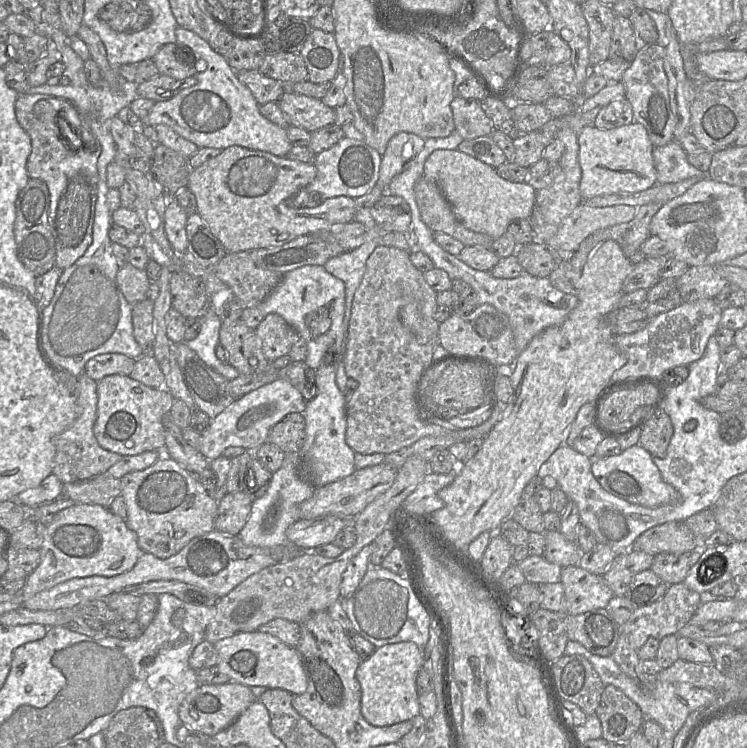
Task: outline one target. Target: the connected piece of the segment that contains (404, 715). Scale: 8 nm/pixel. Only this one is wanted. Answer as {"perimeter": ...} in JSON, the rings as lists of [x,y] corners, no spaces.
{"perimeter":[[[399,642],[378,647],[370,657],[361,661],[356,679],[361,686],[361,713],[377,727],[391,726],[420,715],[416,677],[423,668],[423,648],[414,642]]]}

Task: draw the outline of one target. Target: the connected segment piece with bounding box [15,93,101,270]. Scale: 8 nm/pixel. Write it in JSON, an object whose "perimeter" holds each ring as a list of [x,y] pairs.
{"perimeter":[[[19,94],[15,111],[19,124],[31,138],[31,153],[27,161],[28,176],[44,181],[49,190],[49,224],[55,241],[55,266],[64,270],[83,256],[92,243],[99,182],[97,162],[101,154],[101,144],[91,129],[82,128],[89,138],[89,148],[90,145],[95,145],[97,151],[89,152],[85,147],[85,142],[79,150],[68,149],[58,129],[53,125],[40,123],[33,115],[35,104],[50,97],[55,96]]]}

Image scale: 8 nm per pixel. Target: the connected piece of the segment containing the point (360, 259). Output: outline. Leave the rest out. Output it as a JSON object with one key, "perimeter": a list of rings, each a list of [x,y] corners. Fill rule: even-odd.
{"perimeter":[[[380,237],[373,238],[353,251],[343,252],[332,257],[324,265],[327,272],[342,280],[345,284],[344,327],[346,330],[352,313],[354,294],[366,271],[366,262],[379,245]]]}

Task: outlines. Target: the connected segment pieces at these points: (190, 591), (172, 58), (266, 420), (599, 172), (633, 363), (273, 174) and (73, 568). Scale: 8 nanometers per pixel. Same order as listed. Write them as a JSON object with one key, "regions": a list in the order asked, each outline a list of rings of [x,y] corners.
{"regions":[[[[160,580],[126,587],[122,590],[136,596],[171,594],[180,600],[198,606],[214,606],[219,597],[203,588],[176,580]]],[[[175,43],[163,45],[153,56],[159,74],[183,80],[196,75],[197,69],[184,54],[183,48]]],[[[283,379],[266,384],[235,400],[223,412],[211,420],[208,428],[201,433],[198,451],[209,461],[221,456],[230,446],[255,451],[267,440],[270,429],[290,413],[303,413],[307,401],[300,391]]],[[[633,121],[613,129],[585,126],[578,133],[578,162],[581,167],[580,194],[583,199],[595,196],[635,193],[657,183],[653,146],[646,128]]],[[[714,299],[683,302],[652,318],[642,330],[616,335],[615,345],[626,356],[627,362],[613,373],[608,383],[636,378],[664,381],[662,375],[666,370],[681,365],[688,366],[699,360],[706,350],[709,338],[714,336],[719,328],[722,311]]],[[[230,146],[215,158],[191,169],[187,187],[195,196],[197,214],[230,254],[282,246],[298,237],[328,232],[333,225],[353,221],[356,201],[346,196],[326,199],[315,208],[289,206],[290,198],[309,185],[316,174],[312,163]]],[[[74,504],[58,512],[46,526],[40,548],[40,563],[26,578],[18,599],[23,602],[41,591],[73,578],[112,577],[122,574],[134,567],[141,553],[137,535],[127,526],[125,519],[104,506]]]]}

